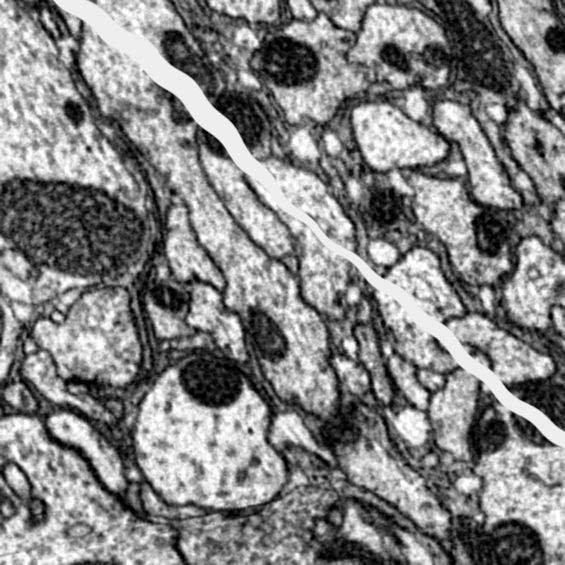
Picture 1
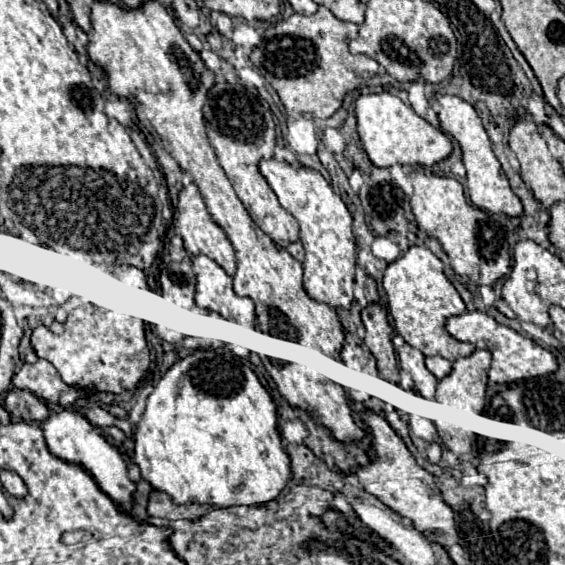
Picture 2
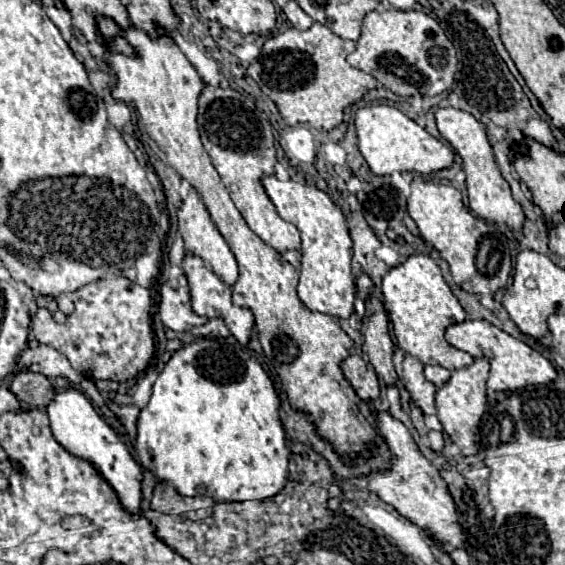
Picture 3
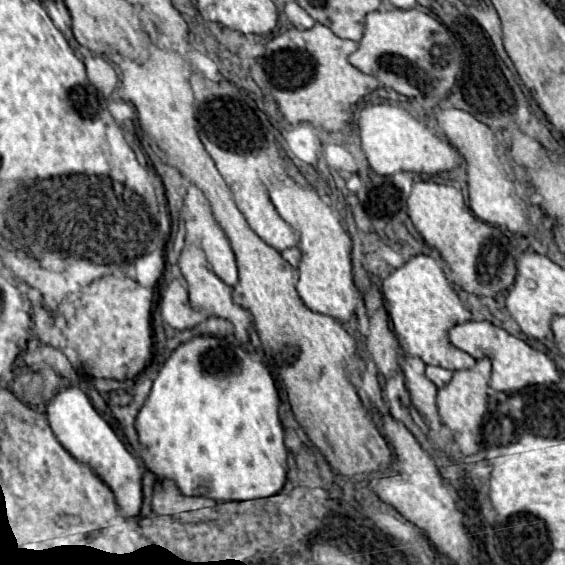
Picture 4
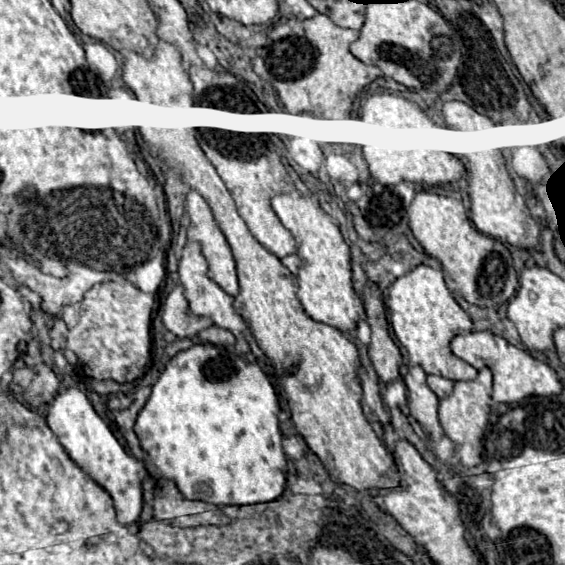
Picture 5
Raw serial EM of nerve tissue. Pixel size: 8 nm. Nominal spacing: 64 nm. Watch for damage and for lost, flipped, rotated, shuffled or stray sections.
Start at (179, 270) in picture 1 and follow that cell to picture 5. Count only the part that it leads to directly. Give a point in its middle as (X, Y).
(202, 227)

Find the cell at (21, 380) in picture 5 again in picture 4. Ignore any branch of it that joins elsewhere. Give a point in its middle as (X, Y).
(51, 380)

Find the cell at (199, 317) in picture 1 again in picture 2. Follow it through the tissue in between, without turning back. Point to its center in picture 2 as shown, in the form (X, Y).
(214, 288)

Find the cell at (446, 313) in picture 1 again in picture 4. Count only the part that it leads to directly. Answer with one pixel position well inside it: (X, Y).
(423, 307)

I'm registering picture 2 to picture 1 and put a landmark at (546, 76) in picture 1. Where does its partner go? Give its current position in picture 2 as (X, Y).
(546, 70)

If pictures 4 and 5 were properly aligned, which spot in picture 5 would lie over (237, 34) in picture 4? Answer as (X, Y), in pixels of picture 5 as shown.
(237, 25)

